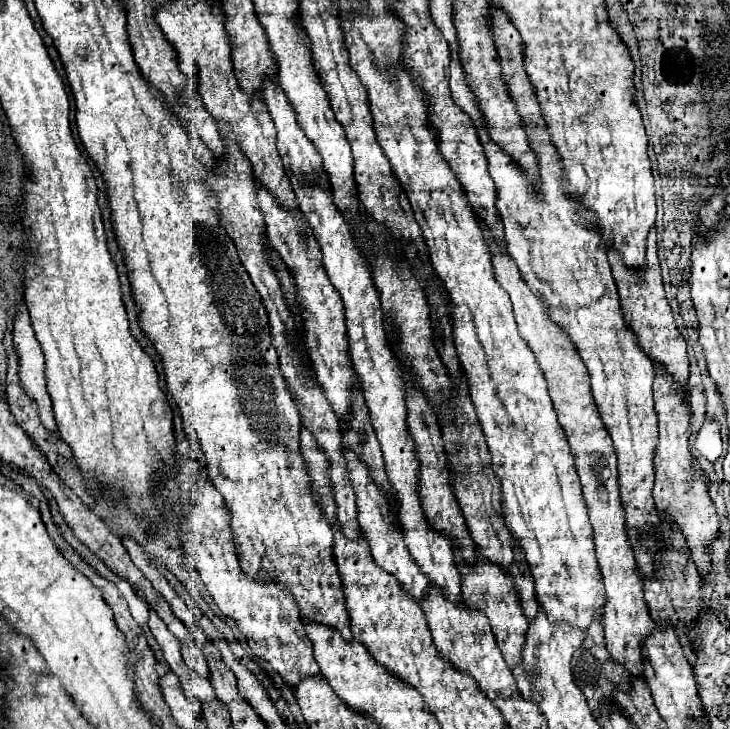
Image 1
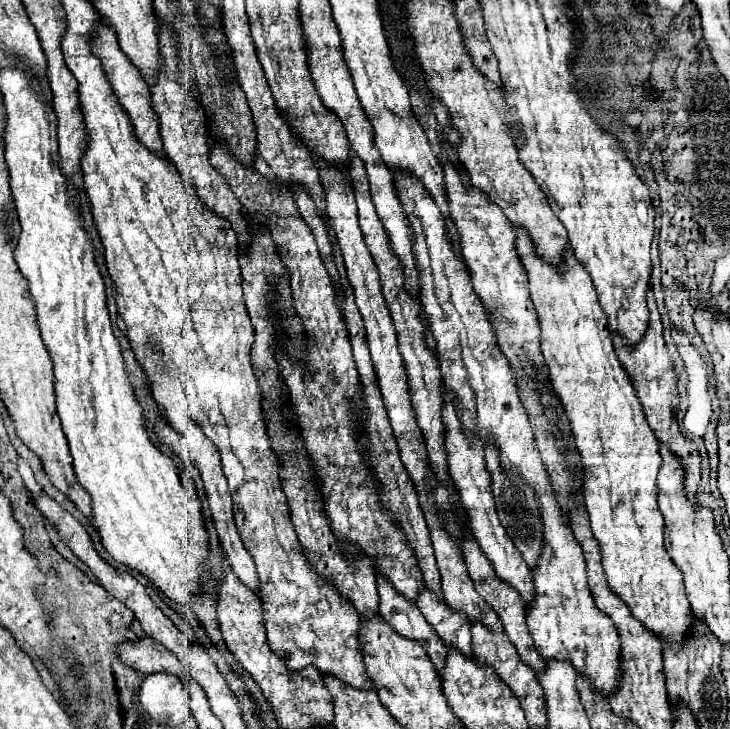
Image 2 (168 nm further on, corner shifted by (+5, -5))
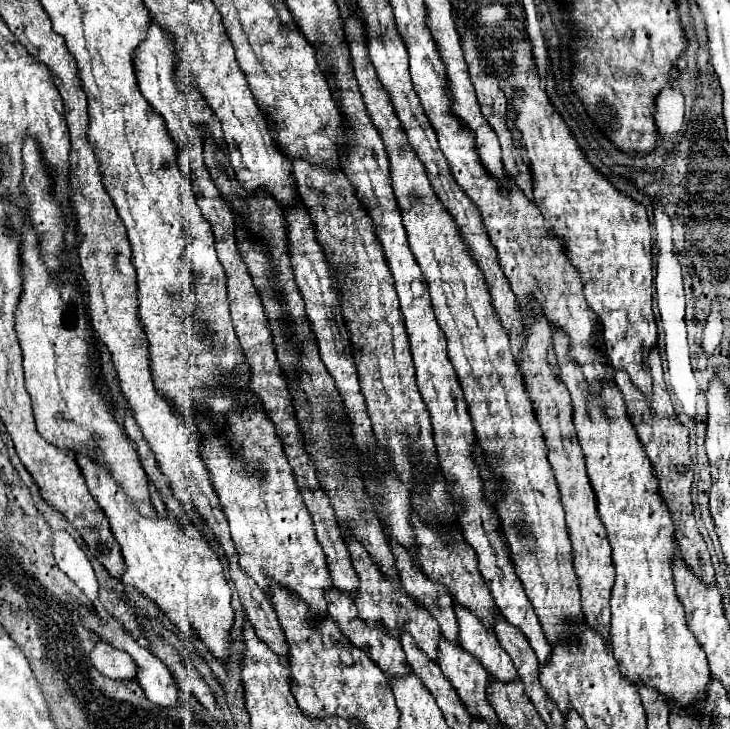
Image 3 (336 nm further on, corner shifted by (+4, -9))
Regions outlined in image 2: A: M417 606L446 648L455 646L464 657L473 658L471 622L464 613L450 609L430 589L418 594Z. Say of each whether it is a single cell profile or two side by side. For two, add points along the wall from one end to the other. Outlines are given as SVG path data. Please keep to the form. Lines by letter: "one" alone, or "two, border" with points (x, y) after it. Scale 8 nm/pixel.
A: one

